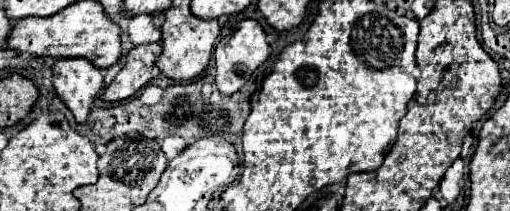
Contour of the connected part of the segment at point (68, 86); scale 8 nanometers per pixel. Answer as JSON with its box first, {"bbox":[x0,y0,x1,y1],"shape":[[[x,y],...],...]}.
{"bbox":[53,58,103,122],"shape":[[[61,58],[61,60],[55,60],[55,66],[53,66],[53,86],[57,96],[63,100],[63,104],[73,112],[75,120],[85,122],[91,112],[93,100],[103,90],[103,74],[99,68],[91,66],[91,62],[85,58]]]}

